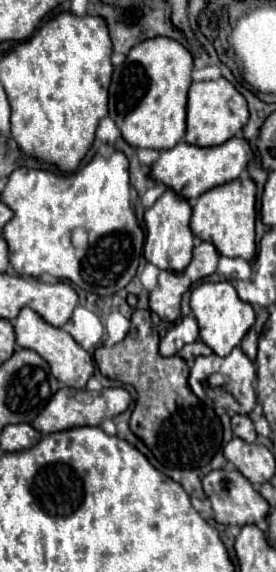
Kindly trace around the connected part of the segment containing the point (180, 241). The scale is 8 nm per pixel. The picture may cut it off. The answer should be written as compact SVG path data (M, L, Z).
M166 189L164 195L144 213L146 223L146 243L144 243L144 257L148 263L156 265L158 269L168 271L184 271L190 263L192 249L194 249L194 235L190 231L190 215L192 207L188 201L178 197L172 189Z

